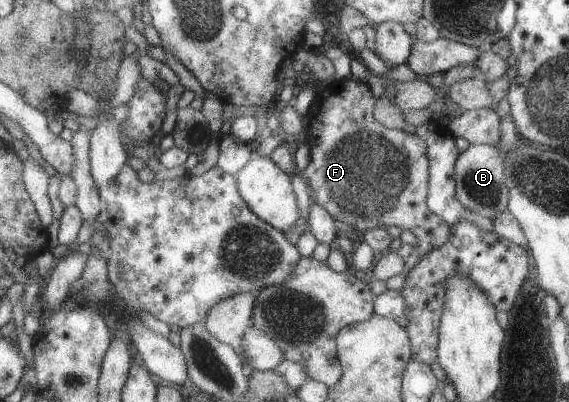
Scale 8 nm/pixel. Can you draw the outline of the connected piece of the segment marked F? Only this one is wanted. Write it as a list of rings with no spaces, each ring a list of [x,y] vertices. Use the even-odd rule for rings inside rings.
[[[353,76],[343,77],[341,79],[334,79],[334,84],[330,84],[324,92],[317,94],[317,100],[311,108],[311,117],[309,123],[309,131],[307,142],[311,148],[311,163],[308,168],[303,171],[303,175],[312,186],[315,200],[322,203],[327,211],[327,215],[333,215],[335,220],[346,222],[353,226],[358,231],[359,236],[365,233],[370,228],[388,228],[388,226],[399,226],[404,230],[410,230],[416,236],[416,246],[420,248],[420,254],[428,254],[432,250],[436,250],[446,244],[446,240],[452,234],[451,226],[442,220],[437,214],[434,214],[427,205],[428,187],[429,187],[429,160],[427,156],[427,144],[415,134],[409,134],[401,130],[392,130],[386,127],[380,120],[376,118],[376,99],[369,93],[369,86],[366,81],[361,81]]]

